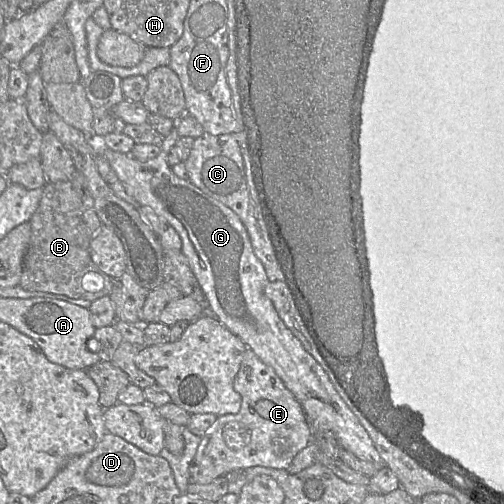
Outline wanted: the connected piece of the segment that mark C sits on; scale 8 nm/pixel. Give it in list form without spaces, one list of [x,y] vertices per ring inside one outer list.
[[[204,132],[194,139],[189,157],[184,161],[188,180],[209,197],[234,211],[243,223],[255,256],[262,263],[269,282],[283,281],[262,216],[254,185],[245,132],[212,135]]]

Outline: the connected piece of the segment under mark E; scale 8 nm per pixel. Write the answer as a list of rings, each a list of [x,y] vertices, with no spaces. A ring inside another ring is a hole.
[[[250,349],[244,353],[233,387],[241,395],[240,410],[236,414],[218,416],[215,423],[201,437],[189,467],[190,483],[209,484],[220,476],[254,466],[286,470],[293,458],[312,442],[312,430],[300,403],[285,387],[273,368],[262,362]]]

